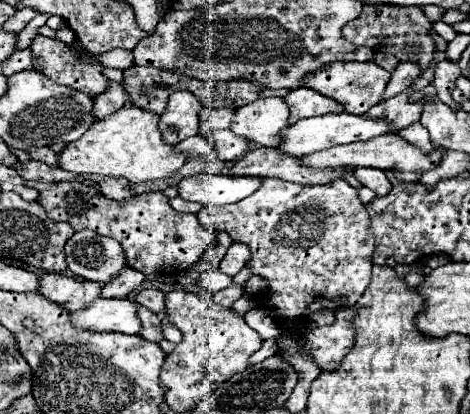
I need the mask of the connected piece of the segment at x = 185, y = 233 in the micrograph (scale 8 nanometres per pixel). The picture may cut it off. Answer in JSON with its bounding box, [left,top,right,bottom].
[26,181,216,277]

